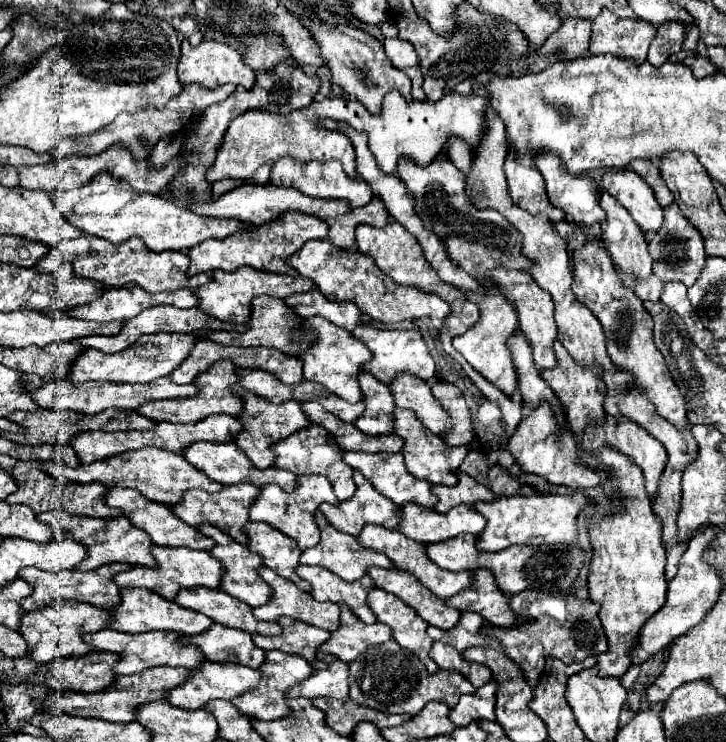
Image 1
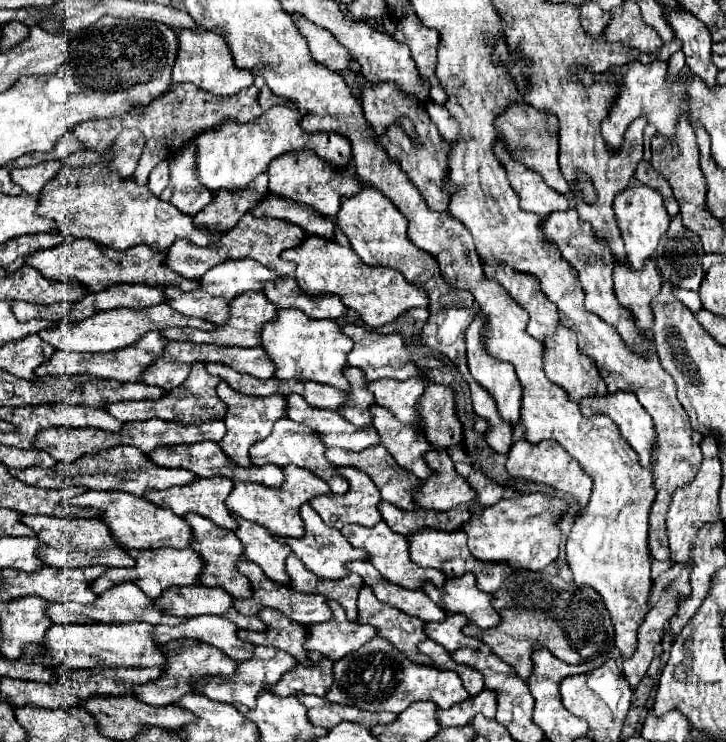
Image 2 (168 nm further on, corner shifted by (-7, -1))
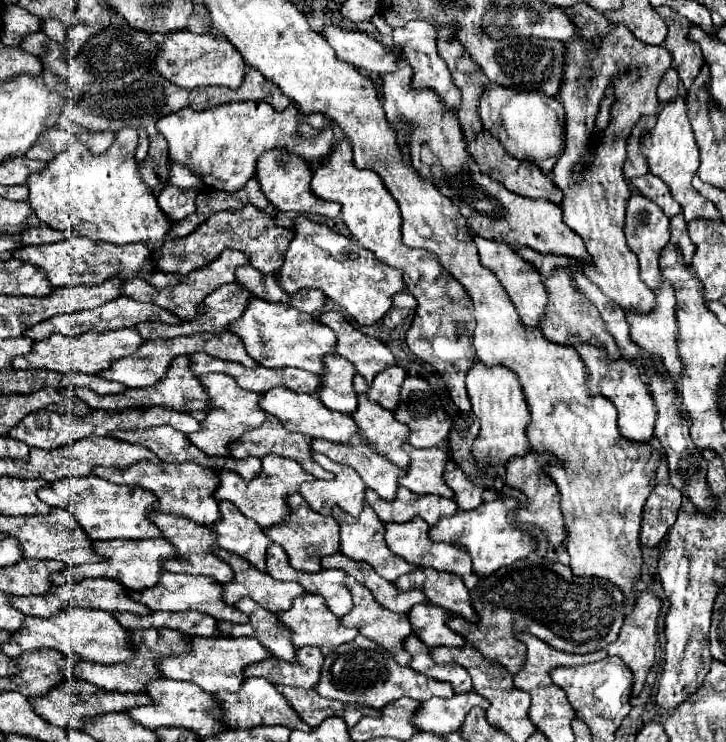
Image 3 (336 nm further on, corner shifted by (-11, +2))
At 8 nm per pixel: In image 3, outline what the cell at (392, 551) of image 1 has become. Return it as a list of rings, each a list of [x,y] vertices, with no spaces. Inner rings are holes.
[[[365,505],[363,507],[363,513],[359,515],[359,517],[353,517],[353,515],[349,515],[347,511],[343,511],[343,509],[339,509],[339,507],[333,507],[333,519],[339,523],[339,527],[341,527],[341,553],[343,555],[347,555],[347,557],[351,557],[351,559],[355,559],[355,561],[365,561],[365,563],[369,563],[383,579],[387,579],[387,581],[395,581],[397,577],[401,577],[403,573],[407,573],[407,571],[413,571],[413,565],[405,565],[403,561],[399,561],[399,557],[395,557],[389,549],[387,549],[387,545],[385,545],[385,541],[383,541],[383,523],[379,521],[379,517],[375,517],[375,511],[369,507],[369,505]]]

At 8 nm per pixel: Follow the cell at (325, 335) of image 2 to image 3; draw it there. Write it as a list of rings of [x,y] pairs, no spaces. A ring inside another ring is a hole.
[[[257,297],[249,299],[245,313],[237,321],[231,321],[229,331],[245,343],[247,353],[263,367],[299,367],[317,375],[323,373],[323,355],[333,353],[337,341],[335,333],[325,325],[319,325],[313,315],[299,313],[297,309],[291,309],[291,305],[259,301]]]

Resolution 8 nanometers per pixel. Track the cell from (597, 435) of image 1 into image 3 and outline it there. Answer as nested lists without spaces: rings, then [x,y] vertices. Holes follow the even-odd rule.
[[[577,343],[575,351],[581,355],[589,369],[589,381],[591,381],[591,393],[601,393],[619,411],[619,433],[633,441],[649,441],[653,437],[653,423],[657,417],[655,401],[641,377],[639,367],[635,361],[627,359],[611,359],[609,353],[601,347],[593,347],[591,343]]]

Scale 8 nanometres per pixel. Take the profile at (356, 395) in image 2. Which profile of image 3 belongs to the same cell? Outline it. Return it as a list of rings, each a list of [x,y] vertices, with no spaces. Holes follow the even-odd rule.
[[[327,353],[323,357],[325,371],[319,375],[319,399],[327,409],[351,415],[355,411],[355,397],[357,393],[351,387],[355,367],[339,355]]]

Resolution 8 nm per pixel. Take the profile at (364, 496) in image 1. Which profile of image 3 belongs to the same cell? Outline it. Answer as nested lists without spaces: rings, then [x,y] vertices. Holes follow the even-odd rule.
[[[339,465],[339,471],[331,481],[313,479],[299,485],[301,497],[313,511],[321,515],[331,515],[333,505],[341,507],[351,515],[359,515],[365,505],[363,489],[365,489],[363,479],[357,475],[355,469],[347,465]]]

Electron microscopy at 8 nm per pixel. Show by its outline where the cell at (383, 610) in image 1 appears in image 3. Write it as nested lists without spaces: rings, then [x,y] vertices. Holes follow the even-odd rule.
[[[347,577],[347,589],[349,589],[349,593],[353,593],[353,609],[345,617],[341,617],[341,625],[357,629],[367,639],[373,639],[375,643],[385,647],[399,665],[409,665],[411,659],[407,657],[407,653],[403,653],[403,637],[411,635],[411,625],[409,625],[407,617],[399,615],[399,613],[391,613],[389,609],[383,609],[383,605],[379,605],[371,597],[371,593],[367,593],[367,589],[363,589],[363,585],[353,581],[353,577]]]

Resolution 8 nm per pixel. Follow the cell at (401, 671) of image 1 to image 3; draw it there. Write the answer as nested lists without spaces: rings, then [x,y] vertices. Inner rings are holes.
[[[357,635],[353,641],[339,645],[335,651],[331,651],[325,657],[325,663],[321,669],[321,679],[315,687],[315,691],[327,699],[371,705],[375,709],[381,709],[383,705],[387,705],[399,697],[411,697],[419,703],[423,703],[431,697],[453,697],[449,685],[423,677],[421,673],[415,673],[411,667],[397,665],[397,661],[381,645],[375,645],[375,641],[371,641],[363,635]]]

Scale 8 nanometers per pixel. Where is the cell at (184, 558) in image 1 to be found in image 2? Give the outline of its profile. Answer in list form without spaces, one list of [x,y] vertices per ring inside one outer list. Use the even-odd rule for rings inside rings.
[[[159,548],[159,550],[131,550],[129,552],[135,558],[133,568],[109,568],[99,580],[95,580],[93,588],[111,588],[113,584],[121,582],[133,582],[137,584],[147,596],[153,600],[161,596],[171,586],[193,586],[199,582],[199,574],[203,572],[205,560],[195,550],[173,550],[173,548]]]

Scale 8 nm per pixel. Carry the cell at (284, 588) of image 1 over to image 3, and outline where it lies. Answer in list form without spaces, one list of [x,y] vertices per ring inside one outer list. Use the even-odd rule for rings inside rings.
[[[213,549],[213,553],[223,559],[225,563],[229,563],[229,567],[233,569],[233,579],[221,585],[221,599],[227,601],[227,605],[235,605],[241,597],[251,597],[253,601],[257,601],[263,609],[271,611],[271,613],[279,613],[279,611],[287,611],[291,609],[291,603],[297,595],[307,593],[299,583],[289,583],[289,581],[277,581],[267,573],[259,573],[259,569],[251,569],[251,565],[247,565],[247,561],[243,561],[241,557],[235,557],[233,553],[227,553],[225,549]]]

